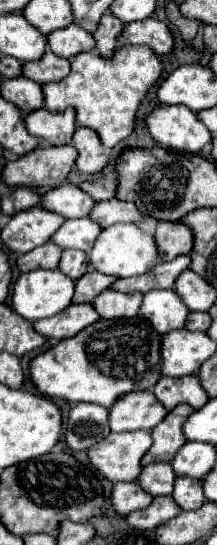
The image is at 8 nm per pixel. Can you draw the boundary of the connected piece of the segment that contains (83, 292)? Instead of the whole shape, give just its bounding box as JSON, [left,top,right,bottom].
[73,271,117,303]

